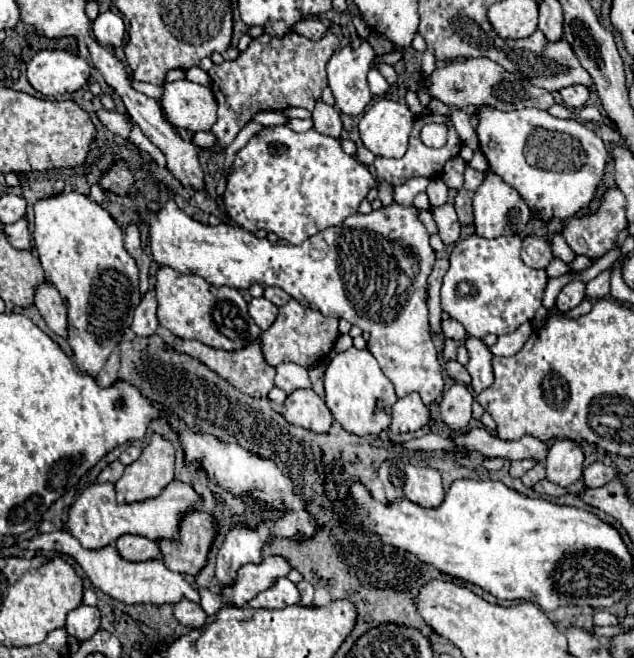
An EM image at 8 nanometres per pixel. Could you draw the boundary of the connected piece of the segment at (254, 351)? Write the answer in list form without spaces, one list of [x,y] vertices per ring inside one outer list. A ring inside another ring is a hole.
[[[178,340],[178,342],[172,342],[170,348],[198,358],[208,368],[212,368],[216,374],[220,374],[224,380],[228,380],[234,388],[238,388],[240,392],[244,392],[244,394],[248,394],[252,398],[268,398],[268,392],[274,388],[274,374],[276,374],[276,370],[264,360],[258,342],[246,346],[246,348],[238,350],[238,352],[216,350],[216,348],[210,348],[210,346],[206,346],[206,344],[198,342],[198,340]]]

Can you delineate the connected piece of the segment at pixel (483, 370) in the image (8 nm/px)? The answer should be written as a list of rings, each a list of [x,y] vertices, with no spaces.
[[[468,336],[466,344],[470,360],[466,364],[466,370],[472,376],[472,388],[474,392],[482,392],[488,386],[492,386],[494,382],[494,374],[492,374],[492,352],[490,348],[484,344],[484,340],[476,338],[476,336]]]

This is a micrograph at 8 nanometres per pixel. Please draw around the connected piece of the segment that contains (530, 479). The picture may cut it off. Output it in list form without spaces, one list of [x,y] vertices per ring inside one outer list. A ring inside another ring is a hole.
[[[538,462],[538,464],[536,464],[532,470],[528,470],[528,472],[522,476],[522,482],[524,482],[526,486],[534,486],[536,482],[544,480],[544,476],[546,476],[544,464],[542,464],[542,462]]]

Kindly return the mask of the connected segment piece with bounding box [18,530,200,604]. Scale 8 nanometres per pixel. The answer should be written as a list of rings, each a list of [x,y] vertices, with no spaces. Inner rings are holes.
[[[54,530],[50,534],[40,534],[32,540],[24,540],[18,542],[22,548],[30,548],[30,550],[54,550],[54,552],[62,552],[72,556],[74,560],[78,560],[78,564],[84,568],[86,576],[90,578],[90,582],[100,588],[104,594],[124,602],[124,604],[140,604],[140,602],[148,602],[148,604],[178,604],[180,600],[192,600],[196,604],[200,604],[200,592],[188,584],[182,574],[172,572],[164,566],[162,560],[146,560],[146,562],[128,562],[124,560],[118,552],[116,546],[104,546],[98,550],[86,550],[82,548],[82,544],[66,530]]]

